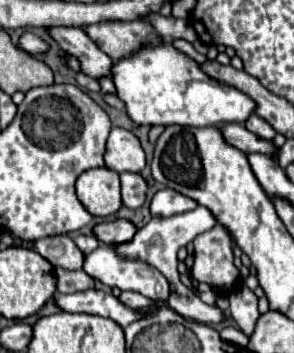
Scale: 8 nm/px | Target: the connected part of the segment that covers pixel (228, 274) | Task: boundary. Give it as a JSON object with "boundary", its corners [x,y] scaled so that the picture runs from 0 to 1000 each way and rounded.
{"boundary":[[[752,635],[724,640],[718,652],[677,663],[663,680],[663,720],[656,720],[656,759],[650,759],[650,782],[670,799],[704,799],[718,805],[731,822],[793,822],[813,805],[813,765],[793,748],[793,674],[779,663],[779,652]]]}

